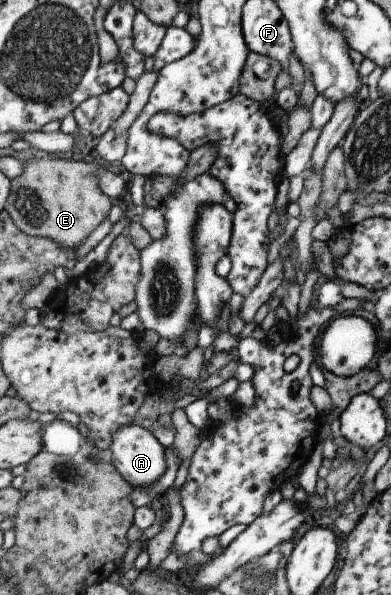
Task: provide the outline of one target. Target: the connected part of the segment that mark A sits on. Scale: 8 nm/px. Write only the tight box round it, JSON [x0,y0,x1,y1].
[109,424,167,488]

